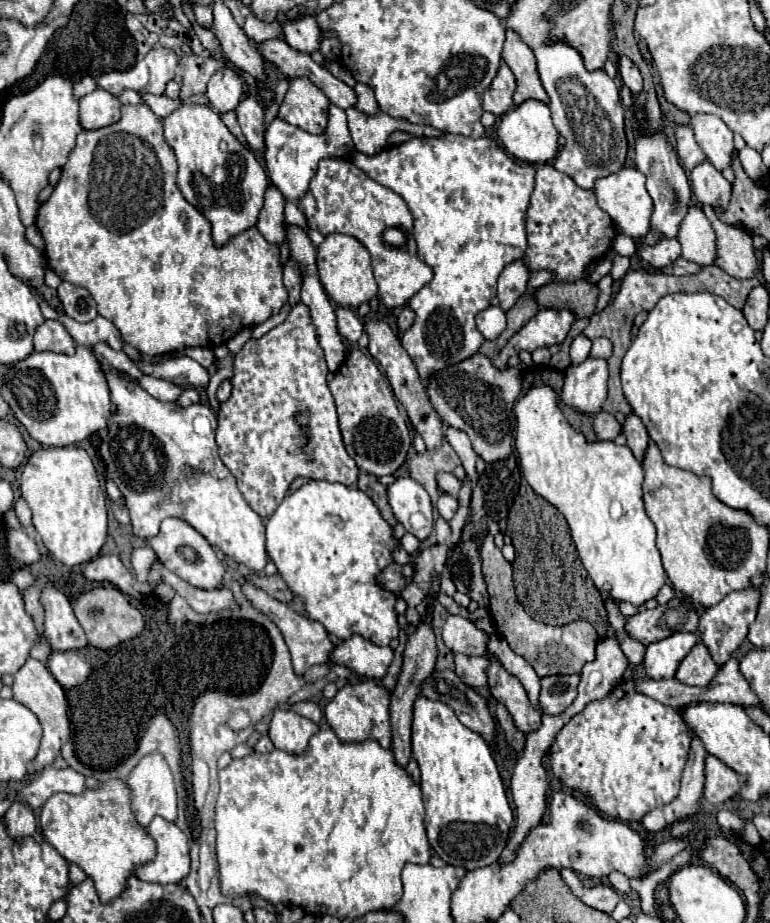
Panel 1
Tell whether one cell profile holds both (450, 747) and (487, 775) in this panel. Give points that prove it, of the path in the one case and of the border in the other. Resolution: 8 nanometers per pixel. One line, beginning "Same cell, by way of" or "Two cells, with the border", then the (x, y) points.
Same cell, by way of (465, 751)

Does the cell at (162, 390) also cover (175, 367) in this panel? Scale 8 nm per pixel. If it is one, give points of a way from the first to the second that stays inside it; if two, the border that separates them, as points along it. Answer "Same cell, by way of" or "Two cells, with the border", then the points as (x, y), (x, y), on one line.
Two cells, with the border (144, 375), (149, 375), (161, 380), (166, 380), (171, 384), (176, 384), (179, 388), (183, 388)

